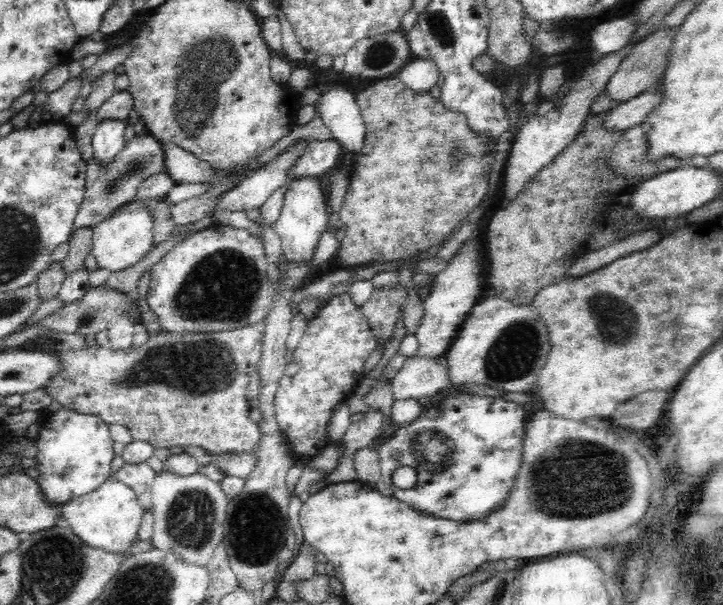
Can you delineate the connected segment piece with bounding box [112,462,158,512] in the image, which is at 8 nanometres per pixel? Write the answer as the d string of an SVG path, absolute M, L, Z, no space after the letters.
M146 462L124 464L118 472L113 472L112 478L126 484L138 498L139 505L146 511L152 512L151 487L158 473L154 472Z

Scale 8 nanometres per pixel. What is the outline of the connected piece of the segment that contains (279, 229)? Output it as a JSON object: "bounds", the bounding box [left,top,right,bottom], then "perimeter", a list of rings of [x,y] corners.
{"bounds":[274,176,330,262],"perimeter":[[[324,176],[306,177],[290,180],[287,186],[280,216],[274,224],[275,232],[282,241],[286,260],[291,262],[312,262],[316,256],[316,248],[321,241],[322,234],[330,226],[328,212],[326,212],[327,193]]]}

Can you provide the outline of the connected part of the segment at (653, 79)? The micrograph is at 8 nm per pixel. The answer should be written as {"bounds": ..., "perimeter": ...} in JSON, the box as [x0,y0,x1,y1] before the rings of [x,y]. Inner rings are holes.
{"bounds":[606,27,679,103],"perimeter":[[[665,27],[654,34],[645,37],[644,40],[637,42],[636,45],[630,49],[630,54],[622,59],[618,70],[609,78],[606,86],[606,94],[609,103],[626,102],[638,96],[645,89],[652,88],[659,81],[665,69],[665,62],[668,47],[670,47],[671,40],[679,28]]]}

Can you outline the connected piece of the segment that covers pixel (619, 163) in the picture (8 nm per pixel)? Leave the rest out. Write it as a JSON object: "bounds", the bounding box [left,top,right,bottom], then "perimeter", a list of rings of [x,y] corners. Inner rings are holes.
{"bounds":[608,123,684,179],"perimeter":[[[641,123],[625,130],[608,156],[608,167],[626,177],[650,179],[657,174],[684,166],[684,160],[672,155],[658,160],[646,159],[648,143],[646,143],[646,133],[644,132],[650,128],[652,128],[650,123]]]}

